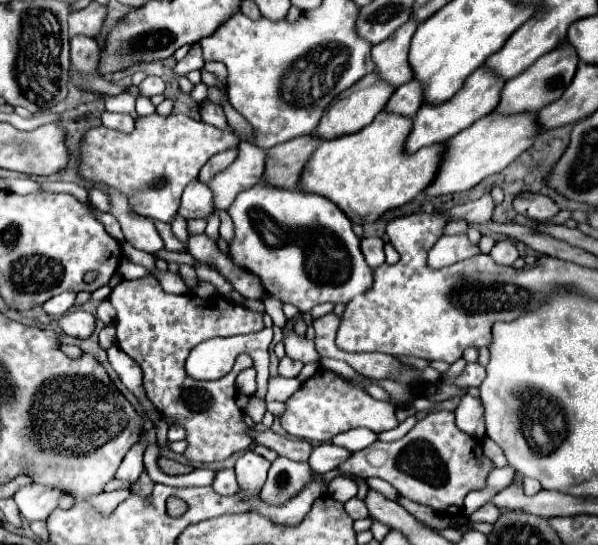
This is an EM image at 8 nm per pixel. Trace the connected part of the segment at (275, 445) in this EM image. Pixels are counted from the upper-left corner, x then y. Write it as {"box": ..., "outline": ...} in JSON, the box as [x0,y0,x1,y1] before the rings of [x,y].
{"box":[250,429,312,463],"outline":[[[270,429],[268,431],[250,431],[252,433],[252,439],[258,443],[258,445],[266,445],[268,449],[274,449],[278,455],[286,457],[286,459],[292,459],[292,461],[300,461],[300,463],[306,463],[310,459],[310,453],[312,453],[312,445],[304,439],[288,439],[288,437],[282,437],[282,435],[276,435],[272,433]]]}

